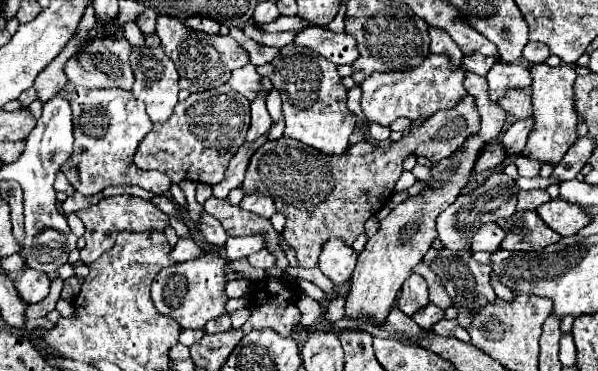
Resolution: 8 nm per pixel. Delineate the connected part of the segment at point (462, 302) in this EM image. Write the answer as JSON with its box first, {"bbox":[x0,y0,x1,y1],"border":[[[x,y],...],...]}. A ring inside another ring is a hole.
{"bbox":[431,248,497,328],"border":[[[443,248],[443,250],[439,252],[439,256],[435,258],[435,262],[431,264],[431,270],[441,278],[441,282],[443,282],[443,286],[445,286],[447,294],[451,296],[453,308],[457,310],[457,318],[455,318],[455,320],[457,320],[457,324],[463,326],[463,328],[469,328],[469,326],[471,326],[475,314],[477,314],[483,306],[487,306],[487,304],[491,304],[491,302],[497,300],[497,296],[495,296],[491,284],[489,284],[489,280],[491,280],[491,278],[489,278],[491,266],[475,262],[475,260],[471,258],[471,252],[451,252],[451,250]]]}

